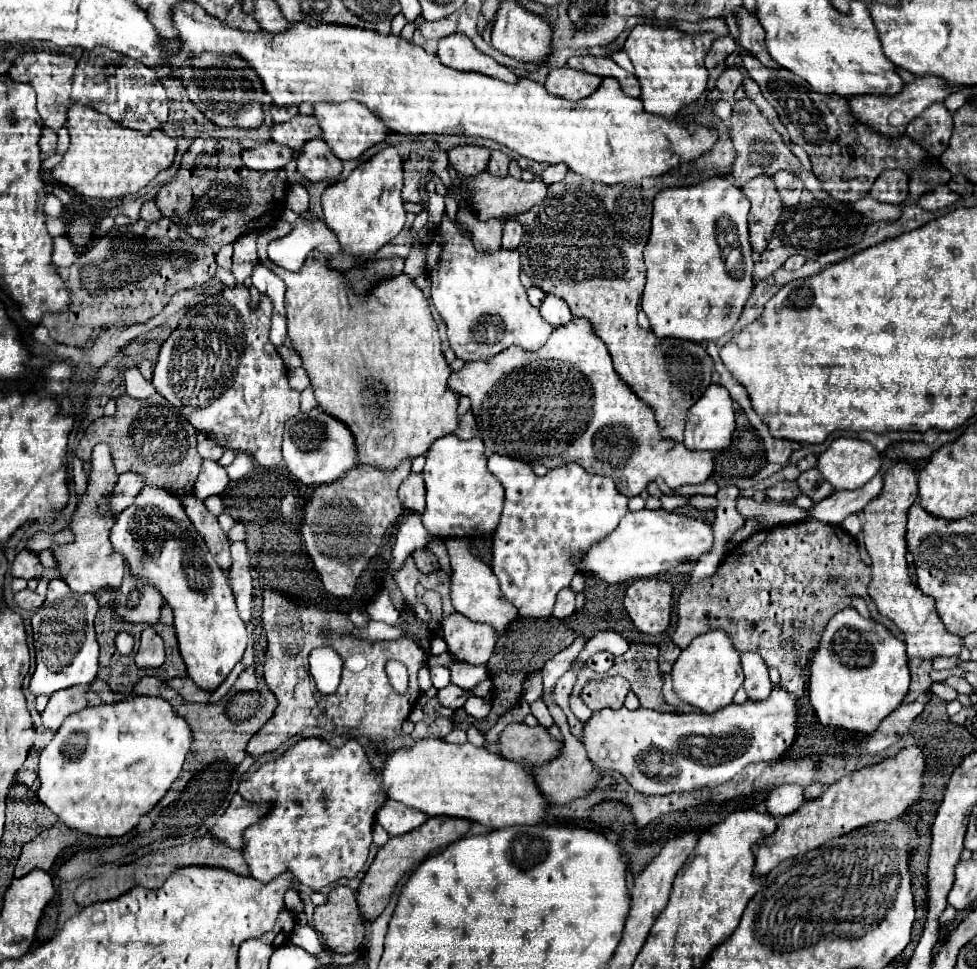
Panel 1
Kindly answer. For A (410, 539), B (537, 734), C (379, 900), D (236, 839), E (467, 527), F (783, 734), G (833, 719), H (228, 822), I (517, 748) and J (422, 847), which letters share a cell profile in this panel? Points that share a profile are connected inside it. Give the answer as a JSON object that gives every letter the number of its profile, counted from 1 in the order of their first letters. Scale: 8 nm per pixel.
{"A":1,"B":2,"C":3,"D":4,"E":5,"F":6,"G":7,"H":4,"I":2,"J":3}

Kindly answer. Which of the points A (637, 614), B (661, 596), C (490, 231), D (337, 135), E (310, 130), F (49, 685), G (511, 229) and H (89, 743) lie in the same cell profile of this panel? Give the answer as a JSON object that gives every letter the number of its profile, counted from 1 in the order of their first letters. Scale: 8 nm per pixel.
{"A":1,"B":1,"C":2,"D":3,"E":4,"F":5,"G":6,"H":7}

